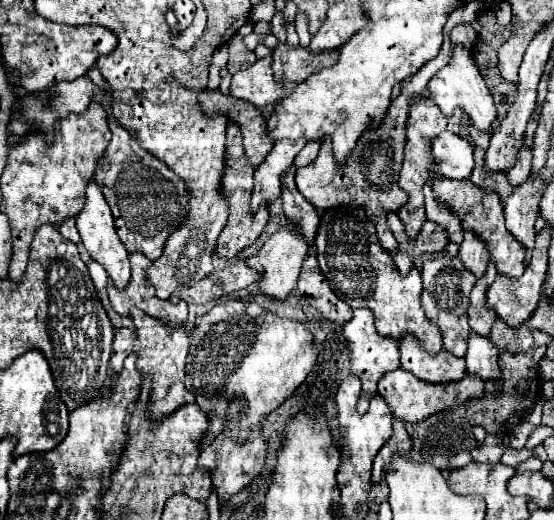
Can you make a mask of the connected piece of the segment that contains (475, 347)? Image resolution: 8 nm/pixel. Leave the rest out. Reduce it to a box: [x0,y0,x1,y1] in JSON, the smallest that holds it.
[464,333,502,385]

